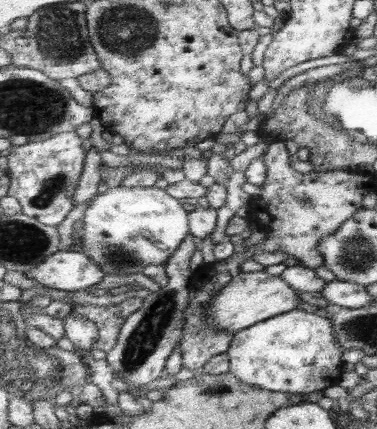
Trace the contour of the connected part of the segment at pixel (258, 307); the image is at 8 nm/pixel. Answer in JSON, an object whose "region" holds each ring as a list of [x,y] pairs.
{"region":[[[264,269],[255,273],[241,273],[231,283],[227,283],[227,287],[223,287],[223,291],[219,291],[217,297],[211,301],[211,305],[207,306],[207,324],[227,334],[235,335],[256,324],[267,322],[267,319],[299,309],[299,304],[303,302],[297,297],[297,290],[283,280],[281,275],[278,277],[269,275]]]}

